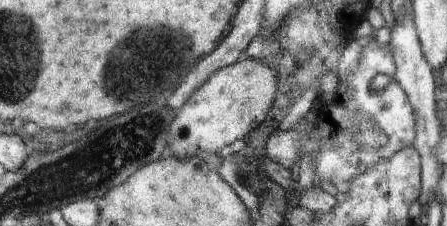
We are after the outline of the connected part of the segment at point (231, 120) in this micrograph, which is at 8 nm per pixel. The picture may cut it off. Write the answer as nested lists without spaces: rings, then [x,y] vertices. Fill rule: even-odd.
[[[247,58],[217,69],[191,96],[186,103],[175,112],[174,120],[169,125],[166,144],[167,153],[179,159],[195,157],[205,153],[213,156],[219,154],[221,148],[229,146],[236,140],[246,140],[249,132],[255,130],[267,118],[267,113],[274,105],[278,93],[278,77],[276,70],[257,59]]]

